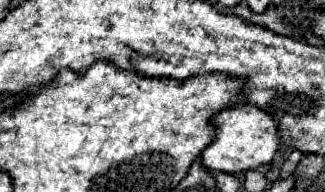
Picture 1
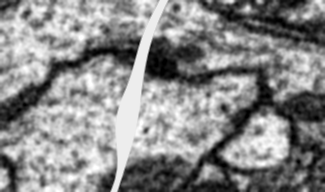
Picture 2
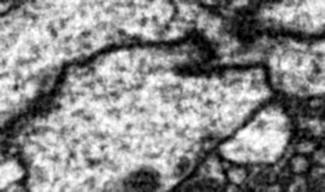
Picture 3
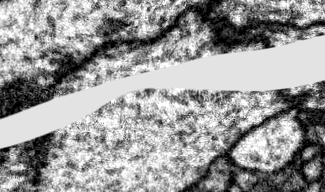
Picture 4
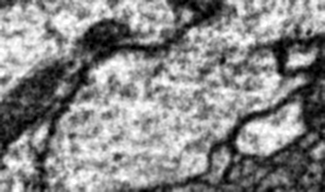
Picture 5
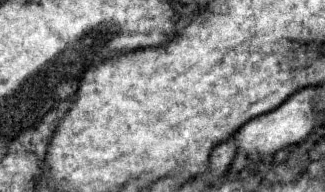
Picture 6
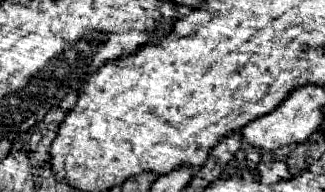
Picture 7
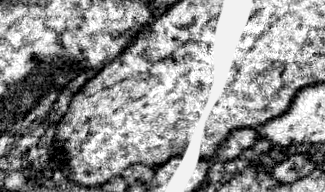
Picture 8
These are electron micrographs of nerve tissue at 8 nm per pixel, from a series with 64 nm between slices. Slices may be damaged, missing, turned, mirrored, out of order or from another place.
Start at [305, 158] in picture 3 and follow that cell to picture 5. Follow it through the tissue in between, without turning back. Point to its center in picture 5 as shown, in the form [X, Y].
[317, 153]

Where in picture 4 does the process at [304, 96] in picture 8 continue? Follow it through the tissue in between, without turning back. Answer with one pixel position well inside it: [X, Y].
[263, 150]

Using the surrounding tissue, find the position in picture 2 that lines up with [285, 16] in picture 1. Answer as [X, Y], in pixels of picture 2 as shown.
[292, 18]

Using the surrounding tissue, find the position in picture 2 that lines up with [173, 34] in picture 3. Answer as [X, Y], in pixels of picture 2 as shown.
[177, 35]

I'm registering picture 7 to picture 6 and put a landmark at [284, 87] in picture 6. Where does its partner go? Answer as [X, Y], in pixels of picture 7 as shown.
[284, 87]

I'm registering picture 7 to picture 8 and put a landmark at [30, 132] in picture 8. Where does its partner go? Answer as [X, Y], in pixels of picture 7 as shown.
[32, 132]

